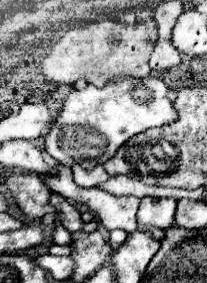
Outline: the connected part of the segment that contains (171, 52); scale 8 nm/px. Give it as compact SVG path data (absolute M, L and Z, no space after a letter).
M174 20L155 21L158 26L158 41L156 41L154 51L150 55L150 67L154 71L162 71L162 69L170 69L180 63L180 53L176 51L170 38L176 22Z

